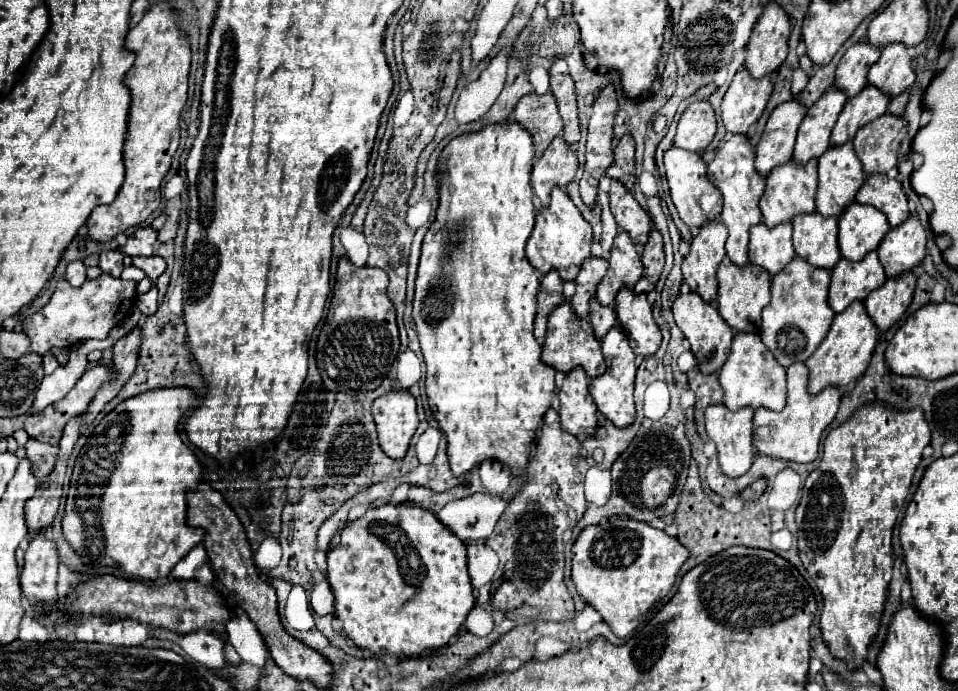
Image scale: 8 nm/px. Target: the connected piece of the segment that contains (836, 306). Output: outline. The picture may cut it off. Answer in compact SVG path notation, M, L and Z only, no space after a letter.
M876 251L868 253L866 259L858 263L840 259L840 263L832 269L828 305L834 313L842 313L852 301L864 301L876 287L884 285L886 279L888 277Z

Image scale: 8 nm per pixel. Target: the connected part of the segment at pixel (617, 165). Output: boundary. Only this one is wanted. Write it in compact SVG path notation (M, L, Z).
M624 135L618 141L618 147L614 149L614 163L606 171L606 177L624 183L626 189L634 187L636 175L634 175L634 139L632 137Z

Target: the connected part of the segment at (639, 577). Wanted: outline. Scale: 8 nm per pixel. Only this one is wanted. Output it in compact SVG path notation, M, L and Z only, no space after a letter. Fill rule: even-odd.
M610 517L606 523L586 527L578 535L572 547L572 581L580 597L602 615L602 619L610 625L610 629L618 637L628 637L640 625L640 617L656 601L664 599L670 593L676 581L676 575L686 559L688 559L688 549L680 545L676 537L670 537L668 533L658 531L648 523L640 523L628 517Z

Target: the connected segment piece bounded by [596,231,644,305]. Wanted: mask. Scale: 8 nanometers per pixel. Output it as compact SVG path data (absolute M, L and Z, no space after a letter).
M624 231L614 239L608 263L610 263L608 273L604 275L604 279L600 281L598 291L596 291L596 299L602 305L610 305L622 287L634 289L634 285L638 283L638 279L644 273L636 245Z

